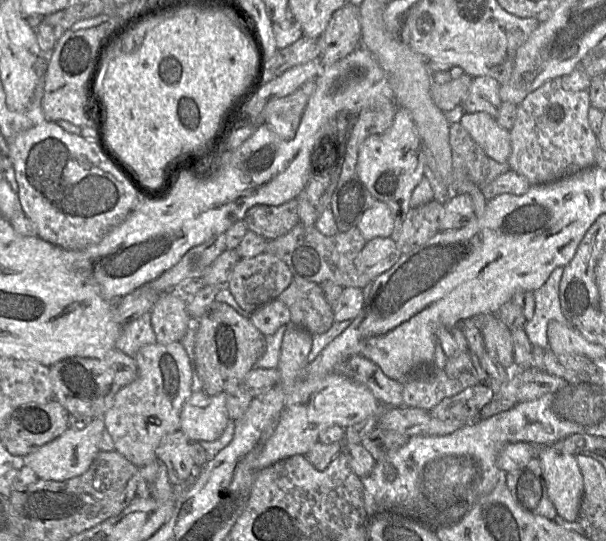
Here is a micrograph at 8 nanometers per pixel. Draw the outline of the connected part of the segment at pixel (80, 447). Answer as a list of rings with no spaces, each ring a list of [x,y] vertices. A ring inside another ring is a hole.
[[[94,418],[82,430],[69,428],[55,440],[43,445],[35,452],[24,457],[24,463],[30,467],[39,479],[65,481],[84,474],[100,451],[99,443],[105,430],[104,418]]]

